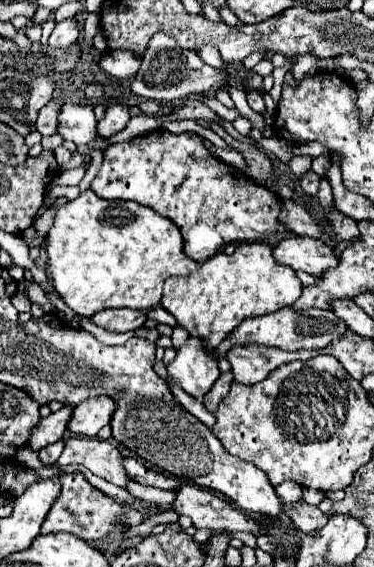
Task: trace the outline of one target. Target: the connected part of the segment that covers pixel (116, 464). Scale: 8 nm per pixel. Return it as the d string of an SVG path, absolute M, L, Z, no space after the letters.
M68 437L62 457L58 465L78 463L90 469L94 475L126 489L130 477L124 473L124 461L116 445L110 441L100 439L86 439L86 437Z

